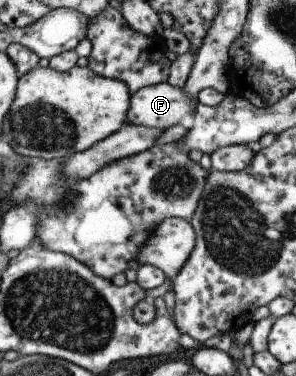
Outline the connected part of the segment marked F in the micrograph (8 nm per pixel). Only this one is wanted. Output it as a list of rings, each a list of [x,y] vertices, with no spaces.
[[[167,82],[149,85],[147,88],[140,88],[137,92],[130,94],[124,122],[129,125],[161,127],[162,129],[169,128],[179,122],[187,124],[198,104],[197,98],[188,97],[186,93],[182,92],[182,88],[172,87]]]

